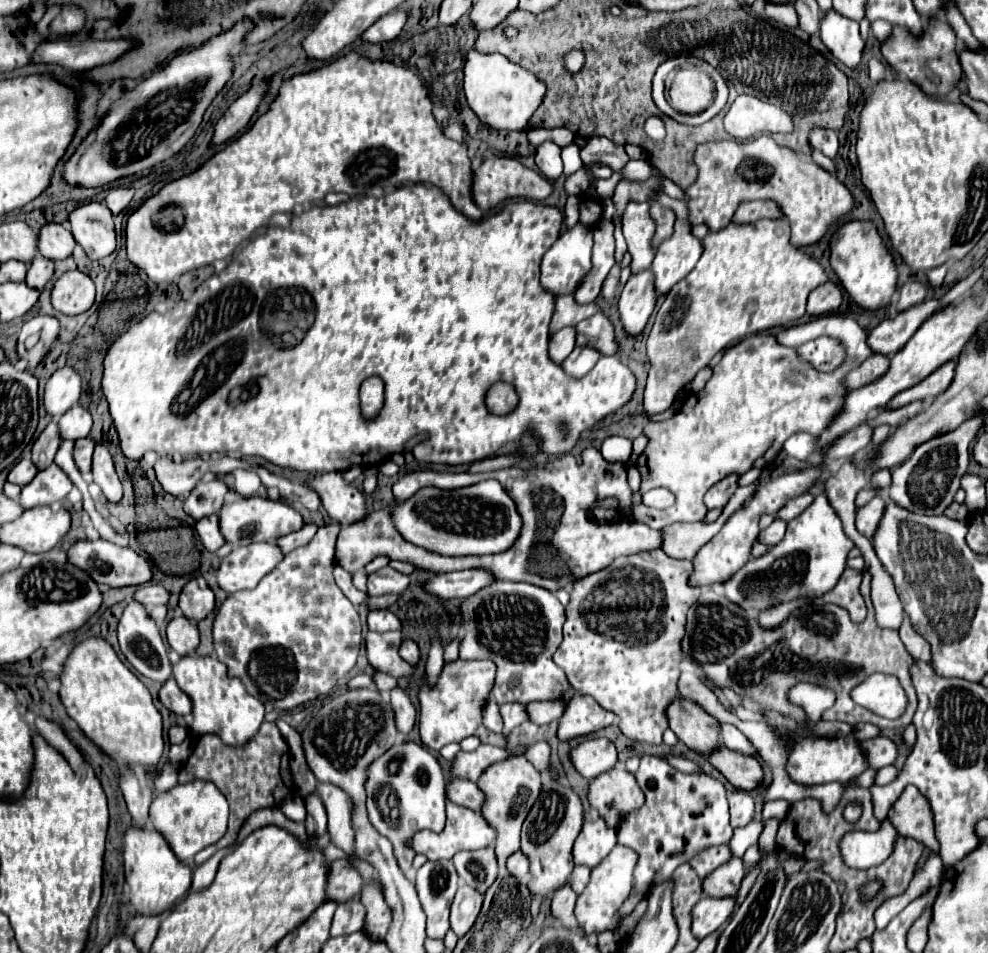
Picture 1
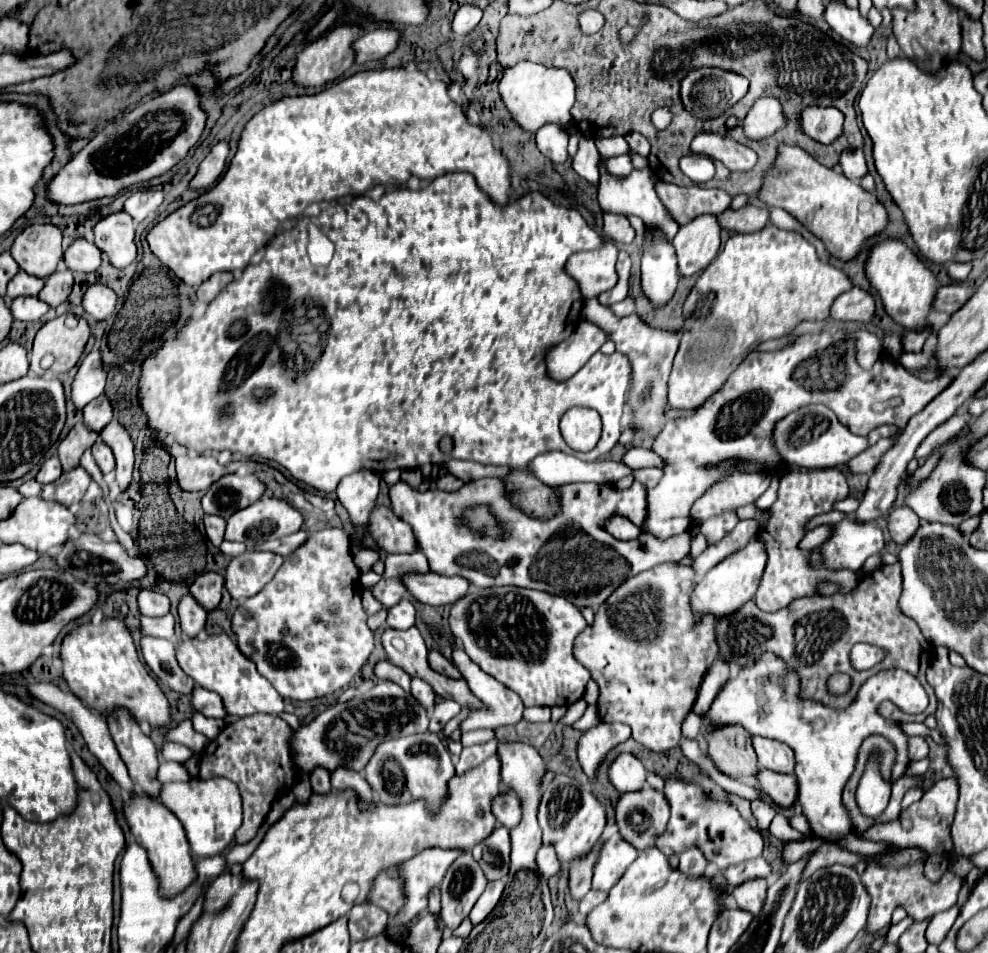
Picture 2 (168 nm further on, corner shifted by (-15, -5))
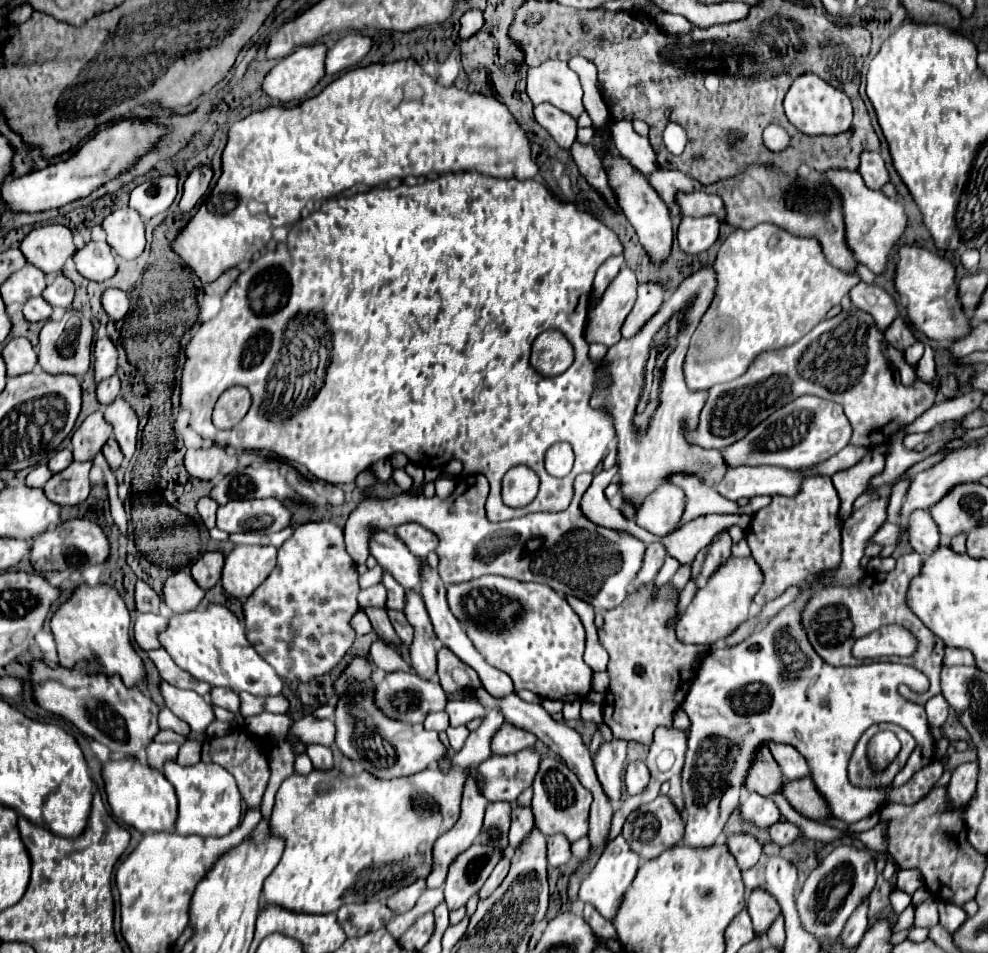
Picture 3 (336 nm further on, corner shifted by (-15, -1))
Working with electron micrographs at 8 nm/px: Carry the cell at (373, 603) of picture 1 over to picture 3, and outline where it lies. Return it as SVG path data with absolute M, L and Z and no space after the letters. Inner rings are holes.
M358 611L354 617L352 617L352 627L356 629L358 635L364 635L364 633L370 633L372 631L372 623L368 623L368 617L364 611Z

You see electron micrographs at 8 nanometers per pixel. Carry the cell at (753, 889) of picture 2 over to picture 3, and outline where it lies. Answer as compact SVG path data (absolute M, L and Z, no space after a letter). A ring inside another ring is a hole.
M758 887L748 895L748 913L752 917L754 931L762 935L768 931L770 923L780 913L780 905L772 895L768 895L764 889Z

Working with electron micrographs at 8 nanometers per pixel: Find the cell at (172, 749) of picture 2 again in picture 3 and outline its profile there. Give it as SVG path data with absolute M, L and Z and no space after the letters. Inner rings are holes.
M160 731L160 733L154 737L154 741L158 741L158 743L178 743L178 745L186 743L186 739L184 739L182 735L174 733L174 731Z

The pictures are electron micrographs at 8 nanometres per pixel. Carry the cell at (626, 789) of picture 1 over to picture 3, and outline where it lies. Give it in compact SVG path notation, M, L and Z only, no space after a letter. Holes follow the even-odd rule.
M658 795L652 803L642 805L630 821L624 823L622 835L644 861L676 845L684 835L684 819L666 795Z

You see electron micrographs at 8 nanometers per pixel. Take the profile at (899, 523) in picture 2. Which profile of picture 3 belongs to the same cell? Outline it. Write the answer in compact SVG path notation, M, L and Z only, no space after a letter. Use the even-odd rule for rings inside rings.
M914 511L910 515L906 539L908 545L920 555L930 555L940 545L938 527L928 511Z

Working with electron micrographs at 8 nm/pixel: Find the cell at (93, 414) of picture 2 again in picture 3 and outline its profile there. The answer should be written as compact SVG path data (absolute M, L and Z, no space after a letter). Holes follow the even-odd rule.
M116 375L102 381L102 383L98 383L98 387L96 387L96 399L98 399L100 405L114 403L118 393L120 393L120 379Z

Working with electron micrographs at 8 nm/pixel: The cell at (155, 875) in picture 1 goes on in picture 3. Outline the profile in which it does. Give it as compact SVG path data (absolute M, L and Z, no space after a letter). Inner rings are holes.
M110 759L102 765L106 795L114 817L140 833L172 831L176 825L176 795L160 771L150 769L140 759Z

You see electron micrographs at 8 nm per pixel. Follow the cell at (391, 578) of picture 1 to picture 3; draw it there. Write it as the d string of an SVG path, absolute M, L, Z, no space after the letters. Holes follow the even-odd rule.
M378 583L376 587L360 591L358 603L360 603L360 609L364 609L368 605L372 605L372 607L384 607L386 605L386 587L382 583Z

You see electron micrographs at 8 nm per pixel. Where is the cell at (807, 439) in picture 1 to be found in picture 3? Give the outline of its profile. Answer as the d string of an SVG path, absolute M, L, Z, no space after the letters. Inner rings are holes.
M802 395L774 411L766 421L754 427L744 439L730 445L722 455L726 465L778 465L786 469L804 469L830 459L852 439L852 427L844 411L826 399Z

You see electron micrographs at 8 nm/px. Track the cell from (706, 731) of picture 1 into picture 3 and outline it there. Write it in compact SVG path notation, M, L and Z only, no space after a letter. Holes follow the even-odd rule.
M760 747L758 755L752 759L752 767L748 769L748 779L744 781L744 787L748 791L760 793L764 797L770 797L772 793L780 791L784 779L782 773L774 761L774 757L770 755L768 747Z

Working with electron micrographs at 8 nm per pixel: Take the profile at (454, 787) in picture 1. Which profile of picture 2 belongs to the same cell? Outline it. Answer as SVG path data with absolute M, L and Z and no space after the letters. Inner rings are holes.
M512 793L512 795L498 795L492 803L492 813L496 815L498 823L514 829L520 819L522 819L522 807L520 807L520 799Z

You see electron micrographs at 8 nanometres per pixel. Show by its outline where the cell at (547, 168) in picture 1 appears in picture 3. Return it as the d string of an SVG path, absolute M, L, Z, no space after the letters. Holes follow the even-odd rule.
M542 103L534 107L536 121L548 131L548 135L558 143L560 149L570 149L576 139L576 119L568 113L552 107L550 103Z

